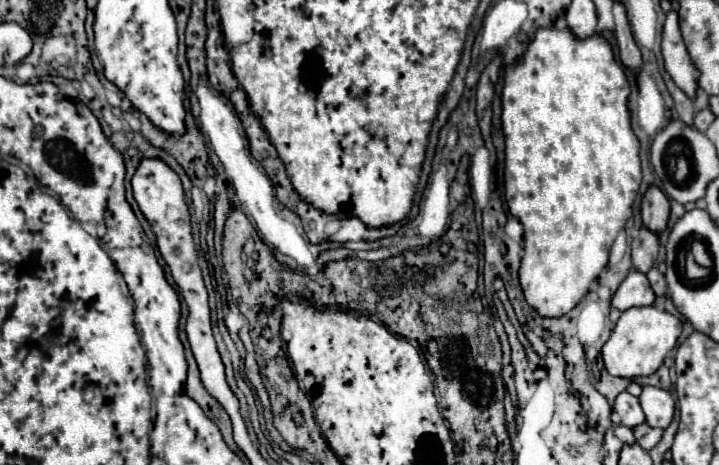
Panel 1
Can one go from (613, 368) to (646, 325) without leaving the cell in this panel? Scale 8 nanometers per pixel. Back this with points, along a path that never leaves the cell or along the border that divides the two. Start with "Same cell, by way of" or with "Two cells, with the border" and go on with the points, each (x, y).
Same cell, by way of (634, 349)

